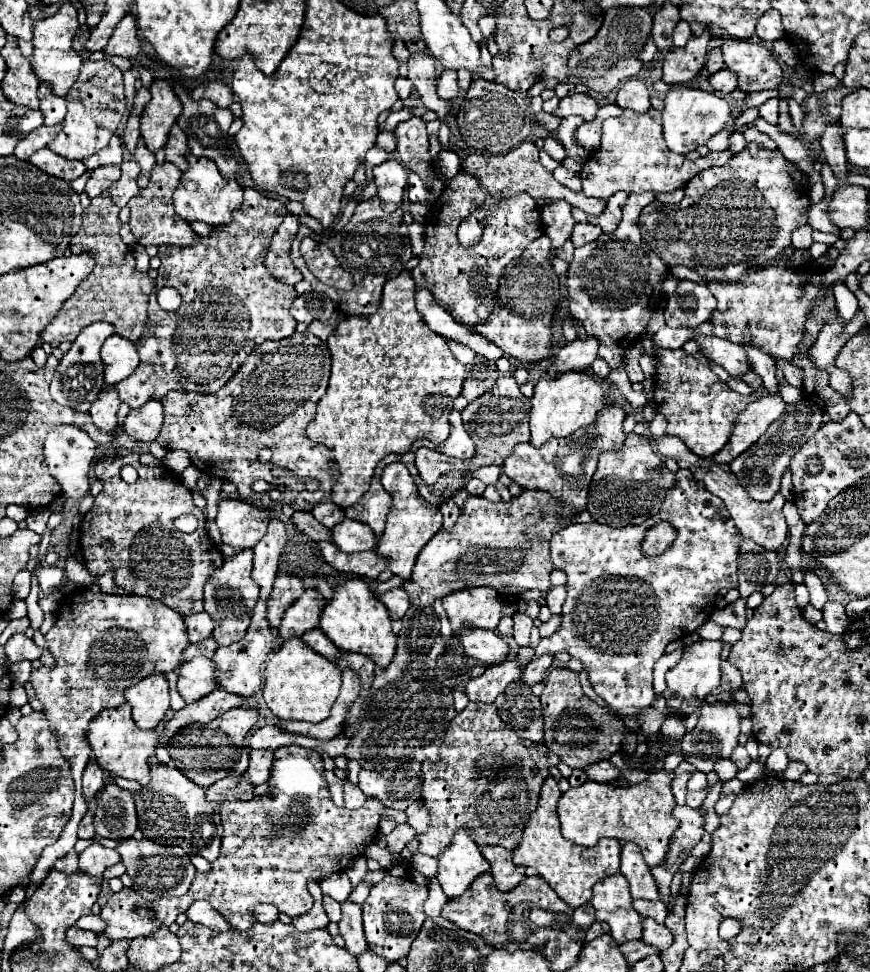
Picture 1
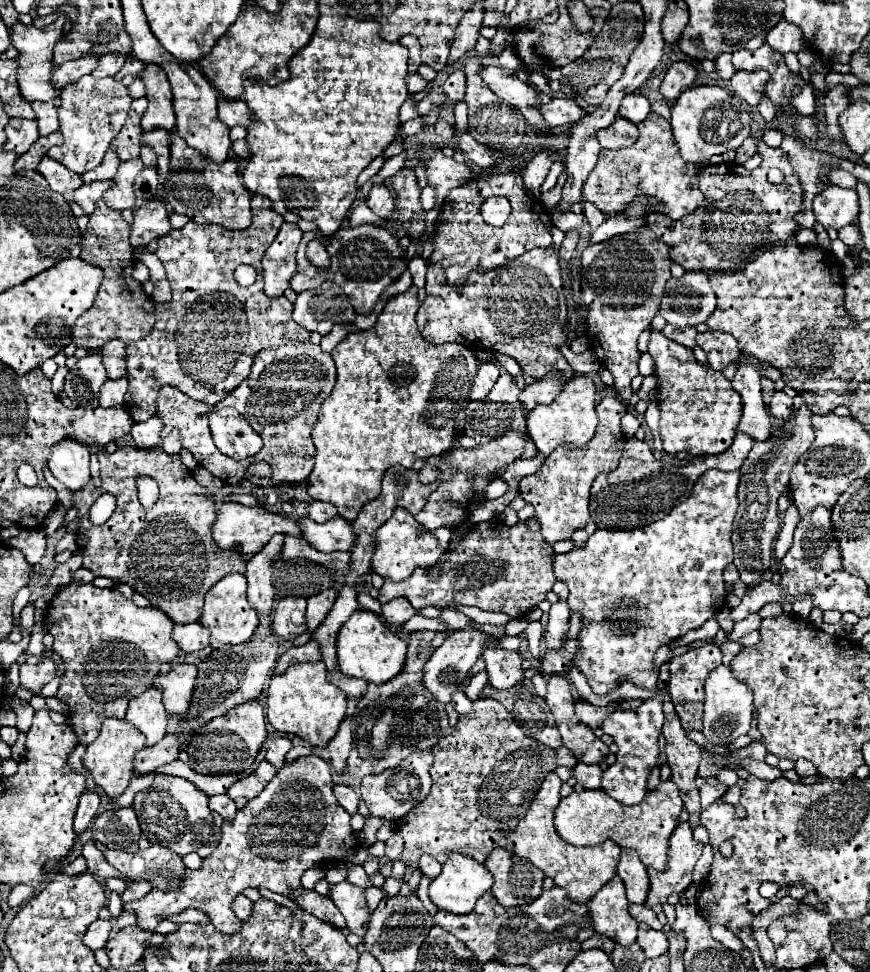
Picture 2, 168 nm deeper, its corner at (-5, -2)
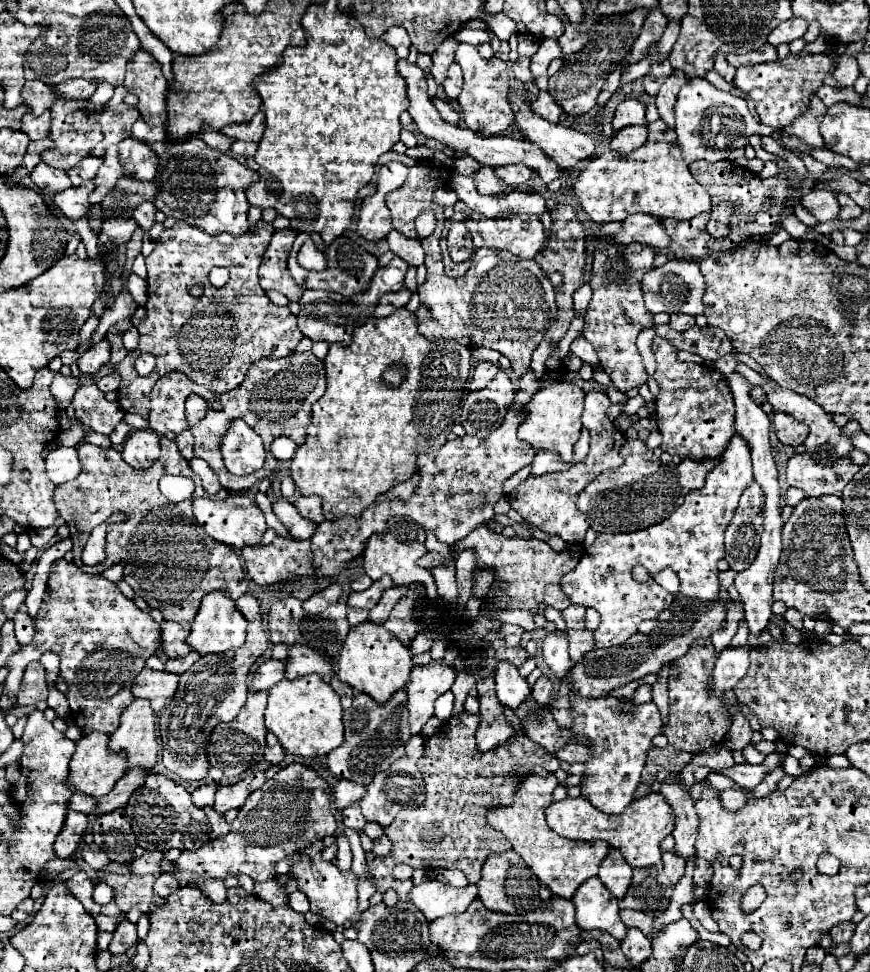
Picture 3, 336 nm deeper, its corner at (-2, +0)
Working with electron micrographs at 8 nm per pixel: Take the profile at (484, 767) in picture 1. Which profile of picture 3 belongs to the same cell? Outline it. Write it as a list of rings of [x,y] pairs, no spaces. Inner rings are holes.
[[[463,710],[451,716],[447,722],[443,722],[439,732],[425,742],[425,754],[419,760],[419,772],[425,778],[425,802],[415,810],[407,812],[401,810],[401,814],[385,828],[385,834],[393,842],[391,852],[368,863],[367,870],[373,874],[379,892],[393,888],[400,901],[409,901],[413,885],[411,887],[400,885],[400,881],[392,873],[393,867],[399,862],[409,864],[411,868],[455,868],[465,872],[469,882],[475,884],[479,880],[481,866],[487,860],[487,856],[493,852],[507,852],[511,848],[507,838],[487,824],[487,810],[511,804],[511,798],[515,798],[515,790],[519,790],[519,782],[523,782],[523,778],[531,772],[531,768],[541,764],[545,764],[547,768],[561,768],[561,760],[557,760],[555,754],[535,744],[527,734],[519,734],[519,738],[515,738],[513,734],[505,744],[499,744],[497,748],[479,754],[479,750],[475,750],[473,744],[477,728],[479,728],[479,714]]]

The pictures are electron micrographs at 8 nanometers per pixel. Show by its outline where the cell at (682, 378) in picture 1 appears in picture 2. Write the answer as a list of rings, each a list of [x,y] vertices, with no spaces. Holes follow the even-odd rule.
[[[662,332],[650,334],[648,354],[656,364],[658,376],[660,436],[664,452],[686,452],[692,456],[702,456],[728,450],[736,436],[738,420],[742,416],[742,402],[740,396],[734,392],[730,380],[710,366],[700,366],[688,348],[674,340],[668,340]]]

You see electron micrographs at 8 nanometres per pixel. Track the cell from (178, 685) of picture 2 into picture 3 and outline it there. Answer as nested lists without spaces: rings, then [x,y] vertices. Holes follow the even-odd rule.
[[[143,668],[141,674],[135,678],[133,696],[149,698],[155,714],[159,714],[167,706],[167,702],[171,702],[171,698],[175,696],[175,690],[179,686],[177,682],[179,682],[179,674]]]

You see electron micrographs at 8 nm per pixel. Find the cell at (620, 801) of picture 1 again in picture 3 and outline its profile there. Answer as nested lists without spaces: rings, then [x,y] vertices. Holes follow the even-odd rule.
[[[651,792],[645,798],[633,800],[631,806],[623,814],[603,814],[601,810],[595,810],[587,802],[587,798],[565,798],[561,802],[553,802],[547,810],[547,824],[553,832],[557,832],[563,838],[569,840],[605,840],[613,848],[619,848],[625,856],[625,860],[633,868],[651,868],[661,866],[661,840],[673,832],[675,826],[675,812],[667,804],[665,796],[659,792]]]

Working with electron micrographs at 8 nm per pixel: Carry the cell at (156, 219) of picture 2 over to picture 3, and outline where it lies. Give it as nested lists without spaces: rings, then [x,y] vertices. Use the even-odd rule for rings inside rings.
[[[111,216],[101,226],[99,244],[127,244],[137,228],[139,224],[133,218]]]

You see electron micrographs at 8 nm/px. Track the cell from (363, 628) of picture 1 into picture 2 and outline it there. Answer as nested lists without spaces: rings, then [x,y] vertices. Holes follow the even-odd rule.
[[[356,610],[354,616],[350,616],[350,620],[342,626],[342,632],[338,632],[338,664],[340,672],[346,676],[384,684],[404,670],[404,662],[406,642],[386,628],[386,624],[370,610]]]

